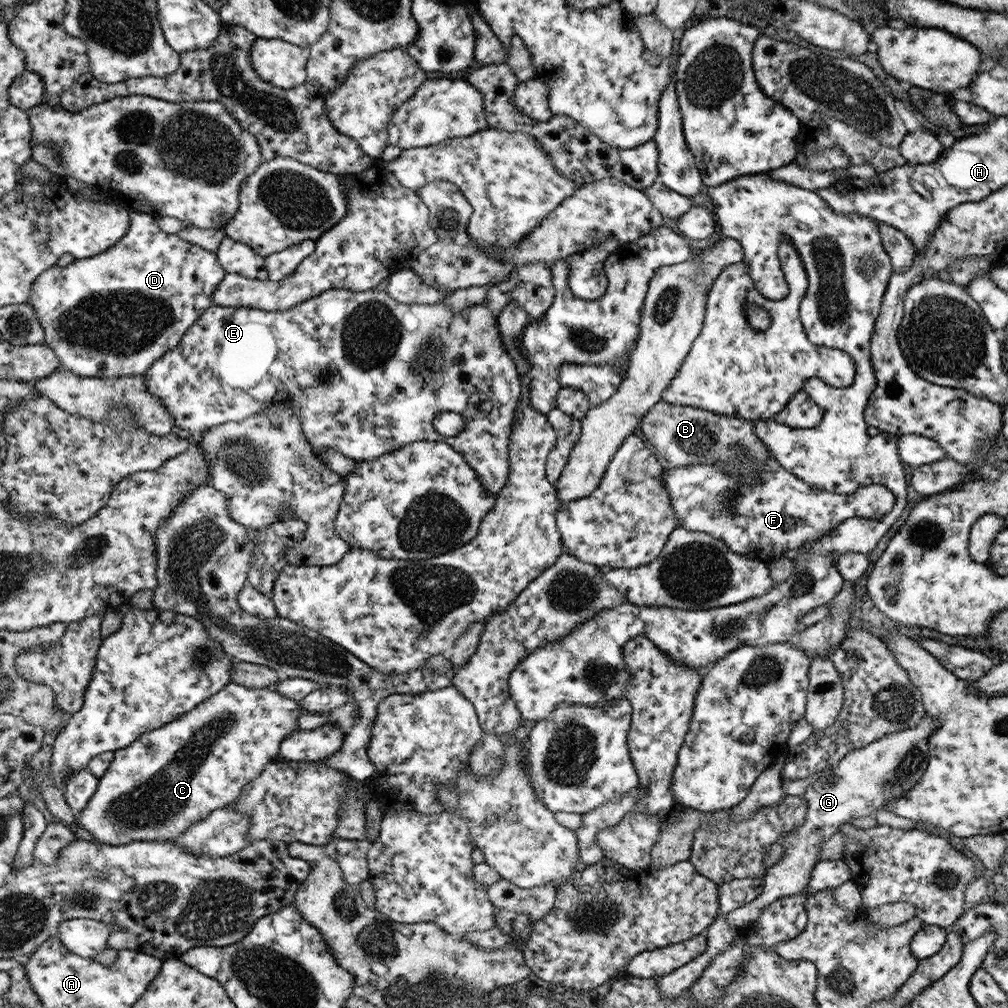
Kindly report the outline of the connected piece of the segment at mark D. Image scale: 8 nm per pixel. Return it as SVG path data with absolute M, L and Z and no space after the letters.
M131 211L131 228L127 231L124 238L106 252L90 257L88 259L75 259L68 266L48 267L44 274L35 280L31 296L27 300L28 304L35 309L35 312L46 330L46 338L44 343L49 345L54 351L55 356L61 362L61 369L74 373L75 376L98 378L98 379L116 379L117 377L126 376L143 376L149 371L159 359L163 359L167 352L179 346L182 338L190 330L204 311L210 310L214 305L214 294L216 287L223 282L227 276L227 271L219 263L219 257L216 253L212 253L200 245L192 244L186 241L178 234L165 233L160 228L159 221L156 217L144 214L142 212Z

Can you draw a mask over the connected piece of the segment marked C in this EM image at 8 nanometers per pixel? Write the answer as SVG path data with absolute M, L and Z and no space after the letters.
M230 682L194 710L180 715L178 720L144 732L130 746L116 750L110 766L99 778L99 788L88 806L74 812L76 826L84 832L88 830L94 841L99 839L112 846L179 839L188 827L208 818L212 811L234 804L243 794L244 784L259 778L266 765L279 755L283 740L302 730L299 725L301 714L299 701L276 692L274 688L248 688Z

